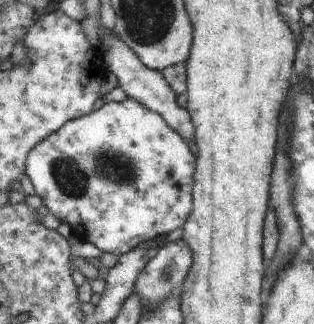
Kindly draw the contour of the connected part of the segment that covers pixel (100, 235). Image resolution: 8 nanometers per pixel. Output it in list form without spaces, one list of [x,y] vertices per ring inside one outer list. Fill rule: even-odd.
[[[127,97],[123,102],[109,102],[104,104],[101,109],[85,115],[81,118],[69,121],[59,132],[54,132],[46,140],[41,141],[28,156],[27,175],[34,183],[35,189],[43,203],[58,217],[60,221],[68,223],[72,227],[72,232],[79,239],[94,243],[104,252],[112,252],[121,256],[138,248],[138,245],[157,239],[165,233],[172,233],[180,227],[185,227],[187,221],[194,211],[194,175],[198,167],[198,157],[194,155],[192,147],[188,141],[182,137],[169,123],[165,117],[150,109],[147,105],[137,99]]]

